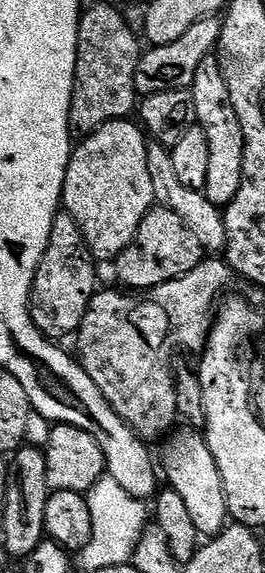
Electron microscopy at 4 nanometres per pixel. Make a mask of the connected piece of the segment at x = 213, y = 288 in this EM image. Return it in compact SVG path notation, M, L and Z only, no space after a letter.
M204 259L188 275L177 281L167 281L164 285L157 285L149 290L148 297L154 306L146 305L145 296L134 291L121 291L103 288L95 292L88 303L88 311L80 323L76 334L78 353L76 359L88 371L92 383L100 387L104 399L132 427L137 437L147 443L161 442L175 428L178 421L176 411L176 391L174 390L175 366L170 366L170 360L177 349L191 349L194 355L201 354L206 347L206 338L210 336L210 327L214 324L216 306L220 298L227 292L226 288L236 281L236 274L225 260Z

